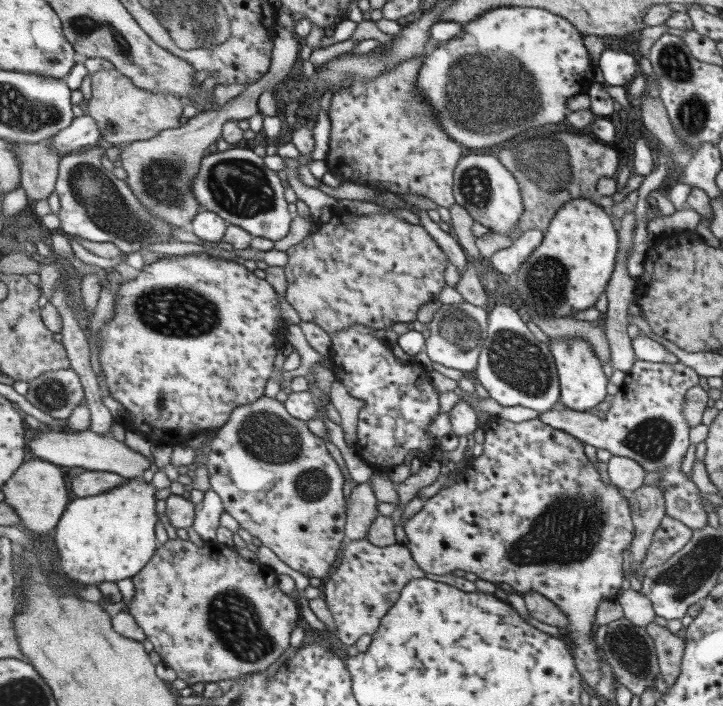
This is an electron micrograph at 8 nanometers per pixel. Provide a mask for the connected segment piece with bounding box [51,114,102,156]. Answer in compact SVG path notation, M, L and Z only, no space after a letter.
M91 115L77 117L61 133L54 136L55 142L51 147L59 149L59 155L65 156L83 148L83 146L98 146L102 144L101 128Z

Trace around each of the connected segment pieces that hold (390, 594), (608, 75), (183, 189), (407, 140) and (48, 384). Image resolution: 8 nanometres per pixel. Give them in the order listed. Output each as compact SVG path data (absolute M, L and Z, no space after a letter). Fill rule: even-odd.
M368 538L351 541L343 551L336 570L325 583L323 592L323 598L334 617L338 639L345 645L351 645L365 634L377 633L383 617L402 597L403 589L412 580L422 578L437 576L418 566L408 545L397 543L380 547Z
M615 50L603 51L598 68L601 70L606 84L609 86L622 86L629 84L638 71L637 60L627 52Z
M281 25L275 35L275 50L272 54L271 68L264 78L249 86L238 97L227 101L215 110L199 108L196 115L179 126L163 130L155 138L141 140L122 146L121 164L127 172L126 181L139 201L149 208L151 213L163 218L172 226L188 229L203 206L195 198L195 177L202 168L205 150L213 146L223 136L224 126L229 120L247 120L259 112L257 100L265 91L272 91L291 72L296 71L300 62L299 40L292 27Z
M419 55L419 57L413 57L409 61L403 61L401 65L395 65L395 67L389 70L389 67L378 76L374 78L373 82L352 82L348 88L339 89L333 94L333 98L330 102L330 108L328 113L332 120L331 131L331 148L327 148L327 166L331 168L331 173L337 175L343 181L357 182L357 184L367 185L370 187L378 187L382 190L392 192L395 195L407 194L407 192L413 192L417 196L425 196L429 198L435 204L443 206L443 208L450 209L455 203L456 198L454 195L454 176L455 171L458 168L459 161L463 158L463 145L455 141L453 137L443 129L437 113L435 113L435 107L429 103L429 99L426 96L418 96L418 76L422 69L423 62L425 62L425 55Z
M71 368L44 372L29 382L25 397L51 417L65 420L85 400L86 392L79 373Z

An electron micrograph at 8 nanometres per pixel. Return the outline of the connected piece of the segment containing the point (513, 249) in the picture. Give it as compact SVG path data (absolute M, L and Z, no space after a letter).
M535 228L521 235L513 241L507 249L500 249L491 256L492 266L506 277L516 274L519 267L527 261L531 253L543 242L546 232Z

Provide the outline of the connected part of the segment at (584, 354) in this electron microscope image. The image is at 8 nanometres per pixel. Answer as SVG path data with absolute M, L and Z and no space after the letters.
M571 338L571 340L549 339L550 349L554 354L558 373L560 374L561 400L567 409L579 412L593 412L595 406L599 406L607 398L607 386L609 379L602 368L602 359L595 354L595 346L591 346L589 340L583 338Z

